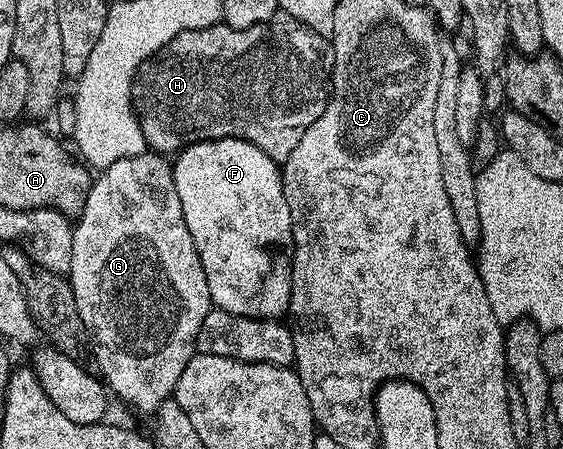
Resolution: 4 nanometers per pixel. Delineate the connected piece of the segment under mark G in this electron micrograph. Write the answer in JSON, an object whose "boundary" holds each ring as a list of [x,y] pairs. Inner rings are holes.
{"boundary":[[[147,153],[128,157],[124,161],[116,161],[111,167],[105,168],[97,180],[91,182],[90,192],[86,195],[86,204],[81,207],[80,214],[73,224],[74,236],[72,237],[72,265],[68,272],[68,280],[75,294],[80,317],[86,326],[89,342],[94,345],[94,359],[98,362],[97,370],[104,380],[105,386],[114,391],[130,407],[135,407],[142,415],[153,416],[161,412],[163,403],[175,394],[180,373],[188,365],[188,361],[196,354],[196,340],[198,331],[204,325],[204,317],[212,309],[210,290],[206,274],[202,268],[202,259],[198,256],[196,245],[188,233],[188,225],[184,221],[184,213],[180,205],[180,197],[176,193],[174,172],[169,162],[165,163],[163,156],[158,153]]]}

